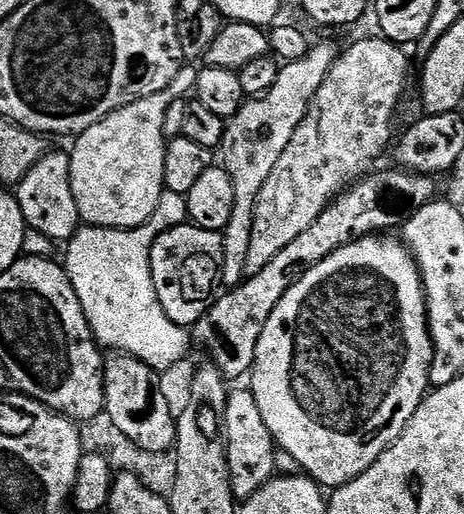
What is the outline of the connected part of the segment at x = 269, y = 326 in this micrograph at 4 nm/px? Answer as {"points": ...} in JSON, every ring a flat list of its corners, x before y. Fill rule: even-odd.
{"points":[[393,236,359,238,319,260,319,264,303,274,283,296,283,300,279,300,275,312,271,312,263,328,263,336,259,336,259,348,255,348,251,389,255,404,259,404,259,412,263,412,263,421,278,447,291,452,298,467,322,488,342,486,367,472,367,468,371,468,371,464,375,464,383,451,401,435,403,428,407,428,411,416,415,416,419,404,430,389,429,368,433,363,433,341,429,335,429,318,425,314,425,289,421,283,421,274,417,271,417,262,410,254,409,247,396,237,389,237]]}

